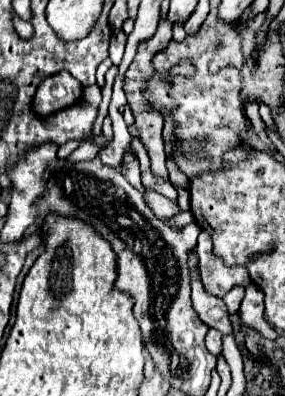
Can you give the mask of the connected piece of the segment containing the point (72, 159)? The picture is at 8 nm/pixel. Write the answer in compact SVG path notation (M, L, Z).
M88 140L82 141L79 147L67 158L68 163L76 163L95 158L102 147L92 144Z

